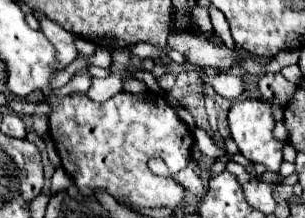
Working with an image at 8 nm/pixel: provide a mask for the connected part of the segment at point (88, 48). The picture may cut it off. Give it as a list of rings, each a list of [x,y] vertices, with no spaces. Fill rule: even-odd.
[[[75,35],[75,49],[77,49],[77,57],[91,57],[93,55],[93,51],[95,51],[95,47],[93,47],[93,43],[89,43],[87,39],[83,39],[83,37],[77,37]]]

